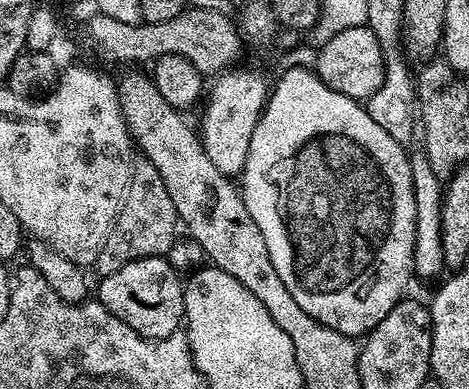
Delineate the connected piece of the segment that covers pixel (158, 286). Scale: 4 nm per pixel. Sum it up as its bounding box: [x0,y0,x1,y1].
[98,257,184,339]

